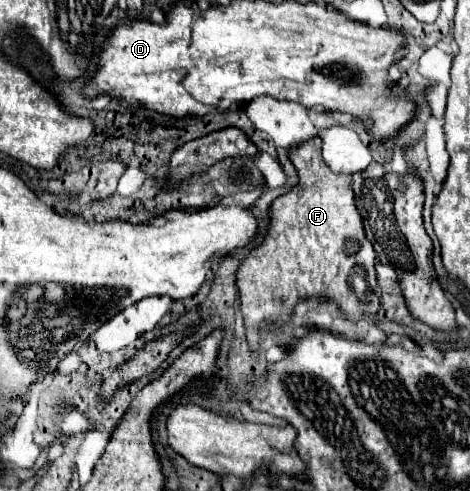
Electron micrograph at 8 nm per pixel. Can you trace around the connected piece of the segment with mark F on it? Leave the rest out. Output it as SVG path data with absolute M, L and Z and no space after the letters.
M319 135L311 141L303 141L293 151L289 151L289 159L297 169L299 183L291 187L289 193L277 197L269 207L271 225L263 237L263 243L255 247L243 261L237 271L237 289L245 319L247 341L251 349L259 347L259 323L287 323L291 317L291 309L295 307L299 297L317 297L325 295L335 301L341 311L357 321L363 315L375 315L379 309L379 297L373 293L373 285L377 285L377 273L373 267L375 251L371 241L365 237L361 215L355 207L355 197L351 189L351 175L333 173L323 157L321 157L321 139Z

